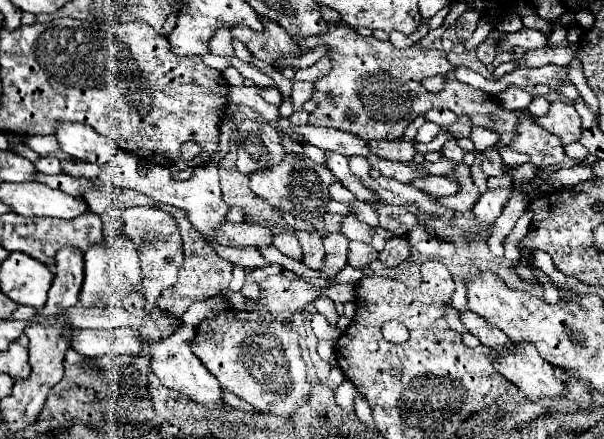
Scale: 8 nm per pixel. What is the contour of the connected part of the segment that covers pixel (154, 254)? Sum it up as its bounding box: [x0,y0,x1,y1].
[84,177,184,338]

